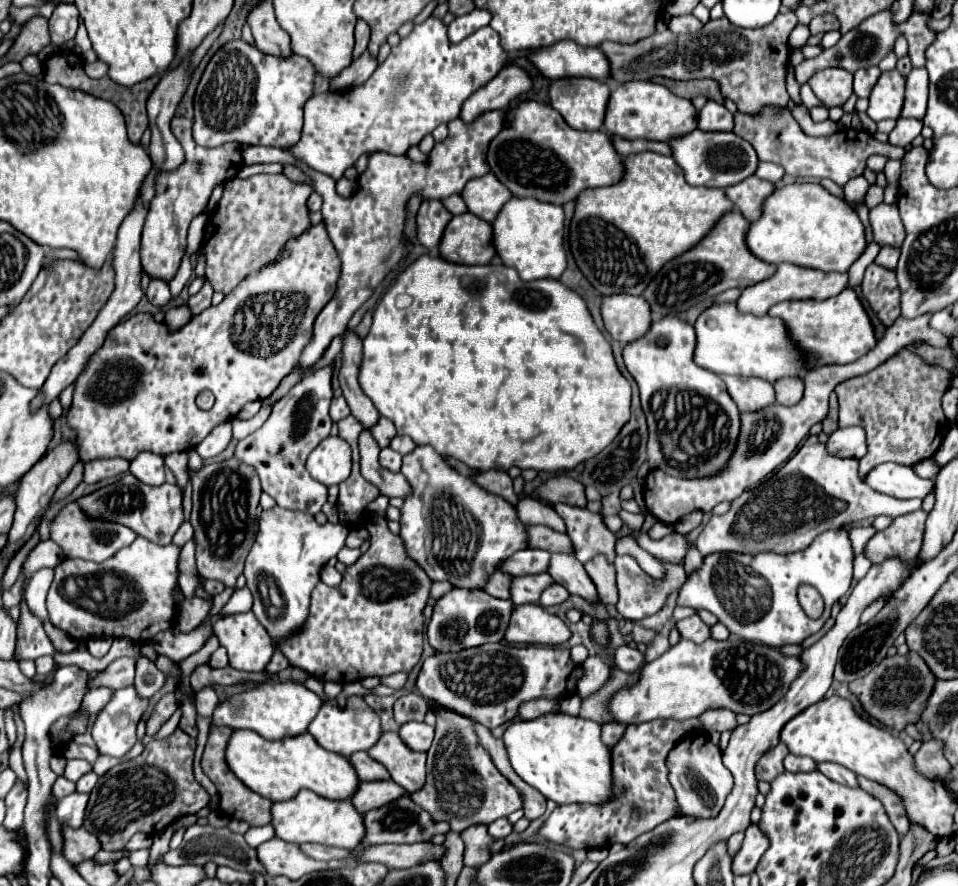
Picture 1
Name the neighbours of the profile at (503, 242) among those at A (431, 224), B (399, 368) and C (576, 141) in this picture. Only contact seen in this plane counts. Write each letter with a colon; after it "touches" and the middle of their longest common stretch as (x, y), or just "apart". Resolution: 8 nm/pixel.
A: apart
B: touches (519, 274)
C: touches (538, 200)

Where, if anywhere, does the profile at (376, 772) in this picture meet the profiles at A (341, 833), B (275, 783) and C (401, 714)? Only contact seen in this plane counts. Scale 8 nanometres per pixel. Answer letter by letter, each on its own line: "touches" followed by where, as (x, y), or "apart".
A: apart
B: touches (354, 767)
C: apart

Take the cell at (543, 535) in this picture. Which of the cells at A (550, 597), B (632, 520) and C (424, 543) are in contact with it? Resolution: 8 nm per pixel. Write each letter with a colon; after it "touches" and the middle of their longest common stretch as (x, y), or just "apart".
A: apart
B: apart
C: touches (526, 535)

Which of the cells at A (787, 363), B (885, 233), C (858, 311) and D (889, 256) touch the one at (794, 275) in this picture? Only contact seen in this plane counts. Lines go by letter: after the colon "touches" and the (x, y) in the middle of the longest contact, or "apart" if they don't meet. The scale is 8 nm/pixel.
A: touches (747, 312)
B: apart
C: touches (805, 299)
D: apart

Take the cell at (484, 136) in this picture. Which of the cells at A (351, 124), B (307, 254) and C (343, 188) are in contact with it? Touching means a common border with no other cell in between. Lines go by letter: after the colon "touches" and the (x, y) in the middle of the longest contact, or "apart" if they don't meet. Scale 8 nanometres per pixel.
A: touches (313, 167)
B: touches (333, 294)
C: touches (345, 196)

